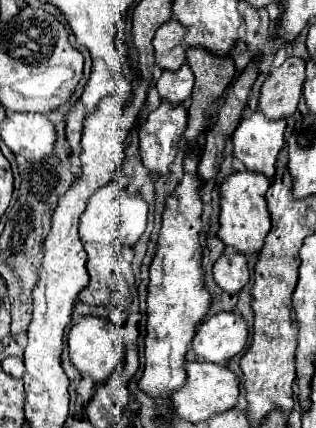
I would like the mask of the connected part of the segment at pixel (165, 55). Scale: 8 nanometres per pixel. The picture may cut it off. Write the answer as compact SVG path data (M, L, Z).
M168 20L166 24L162 24L156 30L152 46L154 46L156 64L162 70L176 72L184 64L184 60L186 60L184 46L182 46L184 36L186 36L186 28L178 26L178 22L174 22L174 20Z

